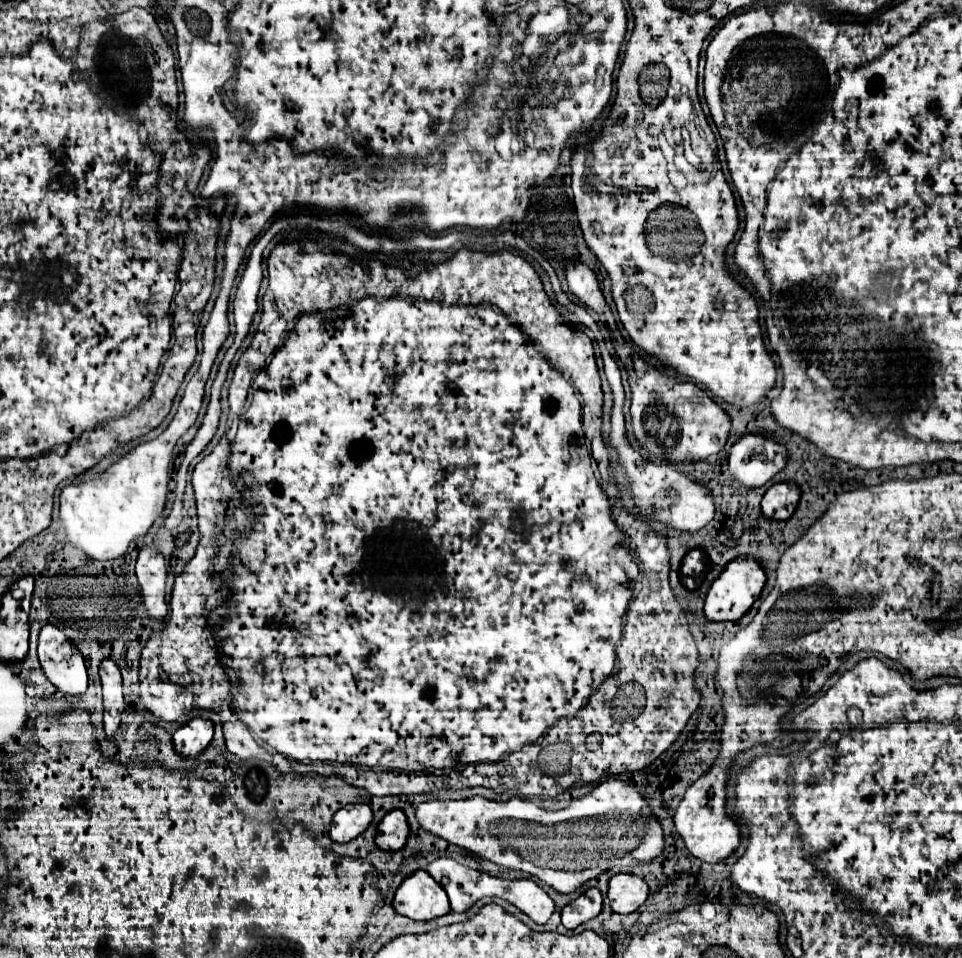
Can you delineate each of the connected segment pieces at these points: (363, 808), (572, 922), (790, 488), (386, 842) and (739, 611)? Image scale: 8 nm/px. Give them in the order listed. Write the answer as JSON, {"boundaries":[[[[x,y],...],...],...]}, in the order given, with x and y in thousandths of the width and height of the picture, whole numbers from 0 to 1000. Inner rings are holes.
{"boundaries":[[[[359,840],[346,851],[342,874],[350,880],[361,880],[369,876],[373,870],[377,870],[386,855],[388,849],[384,840]]],[[[614,926],[608,932],[604,932],[598,941],[594,941],[591,945],[585,947],[583,961],[589,970],[598,970],[600,966],[621,957],[625,953],[625,947],[627,947],[625,930],[621,926]]],[[[806,504],[797,510],[791,523],[793,540],[804,544],[818,544],[831,523],[831,510],[826,504]]],[[[409,844],[396,855],[390,880],[394,880],[396,886],[417,886],[423,878],[423,872],[425,872],[425,861],[421,849],[417,844]]],[[[768,581],[764,586],[760,586],[754,596],[743,604],[743,609],[739,611],[735,623],[733,623],[733,646],[737,648],[768,648],[779,636],[781,632],[787,627],[787,623],[791,621],[791,615],[795,611],[797,602],[795,596],[791,594],[791,590],[781,584],[781,581]]]]}

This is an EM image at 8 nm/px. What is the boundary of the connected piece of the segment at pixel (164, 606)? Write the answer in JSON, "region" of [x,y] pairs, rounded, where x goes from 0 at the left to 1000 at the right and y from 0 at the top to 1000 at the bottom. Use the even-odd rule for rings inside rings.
{"region":[[[151,571],[144,575],[142,604],[155,644],[169,648],[175,642],[175,630],[172,626],[174,590],[167,577]]]}

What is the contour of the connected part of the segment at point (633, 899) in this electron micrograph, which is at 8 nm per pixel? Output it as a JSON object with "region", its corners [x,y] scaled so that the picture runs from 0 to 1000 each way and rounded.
{"region":[[[639,911],[633,920],[633,941],[639,953],[658,953],[673,941],[675,926],[668,915]]]}

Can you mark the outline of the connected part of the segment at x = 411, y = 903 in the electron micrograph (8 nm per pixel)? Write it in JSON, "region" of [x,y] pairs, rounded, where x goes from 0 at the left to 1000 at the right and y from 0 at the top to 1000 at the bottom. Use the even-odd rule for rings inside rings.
{"region":[[[431,909],[419,918],[409,936],[409,949],[429,961],[446,961],[467,953],[465,934],[444,909]]]}

